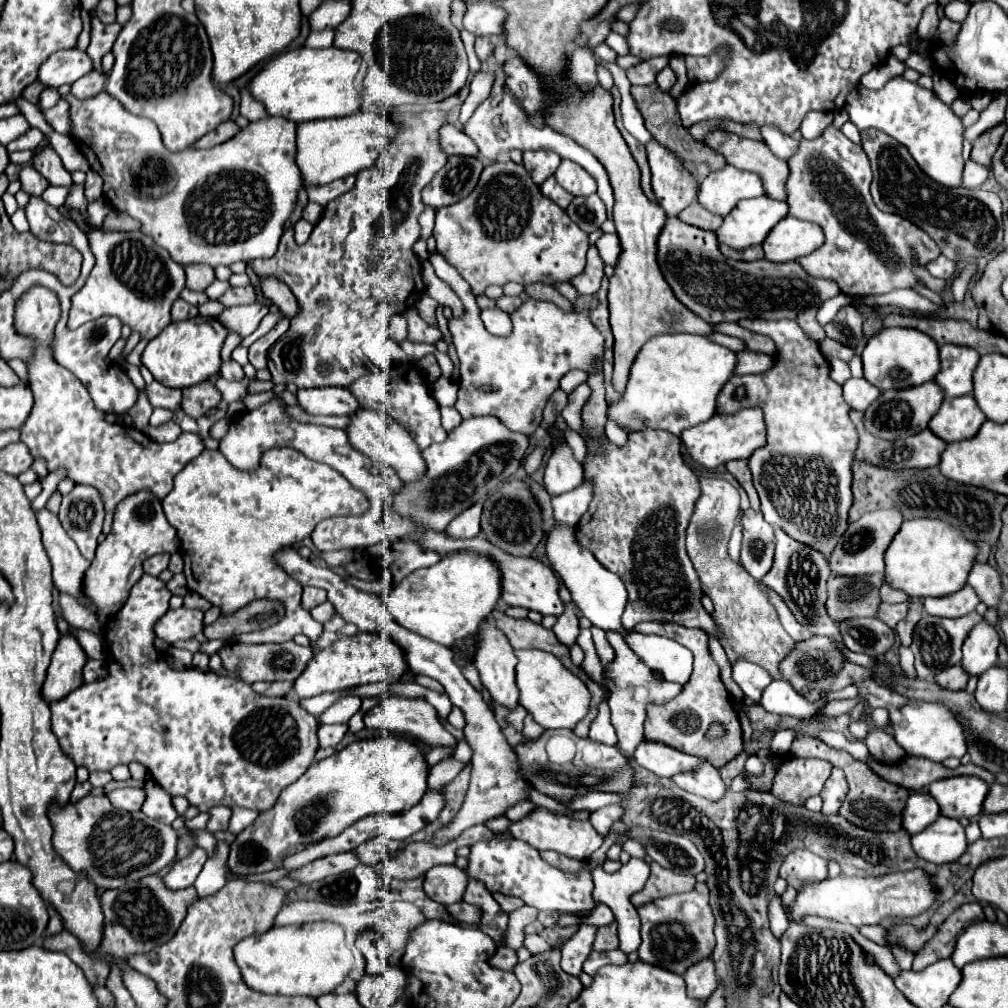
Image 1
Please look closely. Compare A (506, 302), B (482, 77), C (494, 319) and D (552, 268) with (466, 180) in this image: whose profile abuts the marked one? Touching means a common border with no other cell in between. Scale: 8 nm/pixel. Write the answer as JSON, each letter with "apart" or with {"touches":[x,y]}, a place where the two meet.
{"A":"apart","B":"apart","C":"apart","D":{"touches":[465,197]}}

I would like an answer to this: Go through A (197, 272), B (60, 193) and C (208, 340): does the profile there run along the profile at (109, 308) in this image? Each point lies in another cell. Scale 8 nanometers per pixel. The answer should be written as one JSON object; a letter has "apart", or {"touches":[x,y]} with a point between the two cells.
{"A":{"touches":[185,276]},"B":{"touches":[67,195]},"C":{"touches":[160,332]}}

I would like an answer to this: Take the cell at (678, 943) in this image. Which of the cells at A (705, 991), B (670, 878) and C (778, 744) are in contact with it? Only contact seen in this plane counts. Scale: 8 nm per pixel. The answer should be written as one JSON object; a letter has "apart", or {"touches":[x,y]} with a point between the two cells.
{"A":{"touches":[694,964]},"B":{"touches":[667,895]},"C":"apart"}

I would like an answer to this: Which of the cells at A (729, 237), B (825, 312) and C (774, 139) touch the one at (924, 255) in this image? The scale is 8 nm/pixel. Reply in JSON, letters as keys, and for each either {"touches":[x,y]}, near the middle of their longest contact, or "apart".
{"A":{"touches":[788,206]},"B":{"touches":[849,295]},"C":{"touches":[795,149]}}

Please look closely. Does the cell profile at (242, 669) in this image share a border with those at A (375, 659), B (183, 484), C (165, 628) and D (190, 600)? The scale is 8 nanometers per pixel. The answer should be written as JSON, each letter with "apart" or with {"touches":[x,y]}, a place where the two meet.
{"A":{"touches":[304,668]},"B":{"touches":[259,643]},"C":"apart","D":"apart"}

